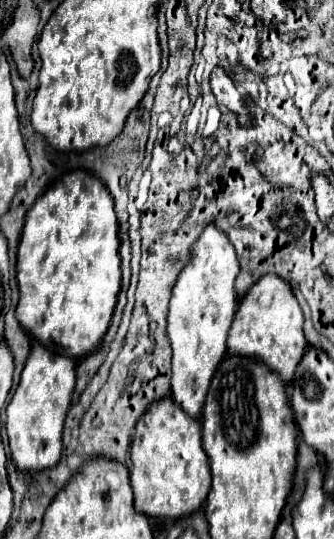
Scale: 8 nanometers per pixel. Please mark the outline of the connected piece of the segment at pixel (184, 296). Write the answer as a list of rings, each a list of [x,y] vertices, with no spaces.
[[[207,225],[199,241],[193,245],[191,261],[185,265],[173,287],[167,325],[169,341],[173,345],[173,399],[193,419],[201,415],[213,373],[225,355],[227,331],[237,309],[237,295],[233,291],[237,275],[239,259],[235,247],[223,231],[215,225]]]

